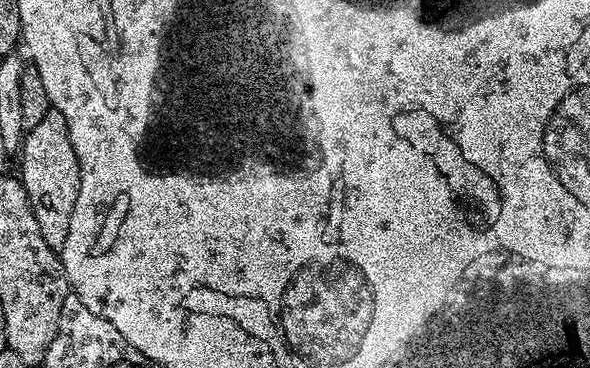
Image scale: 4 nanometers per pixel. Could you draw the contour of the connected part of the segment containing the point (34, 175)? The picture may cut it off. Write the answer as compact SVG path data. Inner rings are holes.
M55 109L48 111L46 117L42 117L38 125L34 125L34 129L26 132L20 144L18 158L18 178L26 189L26 197L30 197L38 229L41 230L46 245L59 249L66 245L66 236L70 233L70 213L74 213L74 201L78 201L80 192L80 166L66 117L62 117L62 113Z

